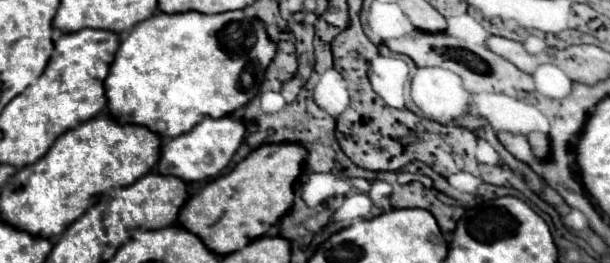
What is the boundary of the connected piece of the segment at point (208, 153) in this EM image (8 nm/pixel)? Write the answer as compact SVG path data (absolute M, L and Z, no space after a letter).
M206 116L190 132L180 134L176 138L166 138L162 142L162 156L158 170L164 174L180 176L186 182L214 178L228 166L228 162L244 142L244 136L246 136L246 126L242 120L236 120L232 116L222 116L222 118Z

